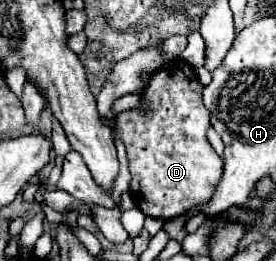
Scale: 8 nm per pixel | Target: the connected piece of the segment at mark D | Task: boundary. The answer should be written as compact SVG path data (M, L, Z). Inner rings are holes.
M171 60L161 70L157 70L143 94L143 102L149 108L149 114L143 116L137 110L127 110L117 114L117 136L123 140L129 156L129 170L131 170L131 188L129 194L137 208L151 218L171 220L185 214L189 208L207 202L213 194L213 186L219 182L223 174L223 160L211 148L205 130L211 126L209 112L201 102L203 86L195 78L191 66L183 60Z

